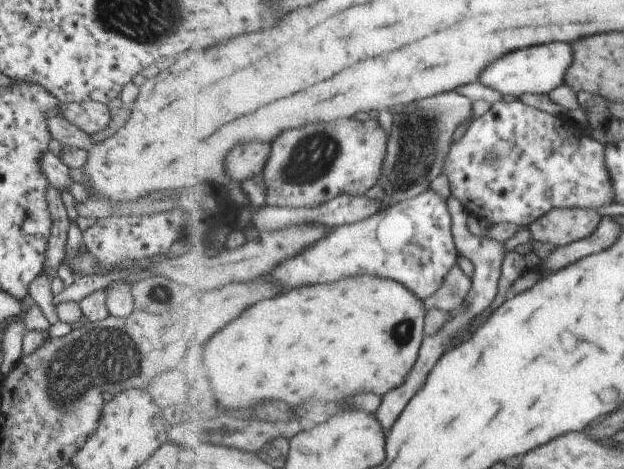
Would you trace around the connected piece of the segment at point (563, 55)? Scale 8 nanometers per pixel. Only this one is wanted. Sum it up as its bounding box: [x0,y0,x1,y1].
[480,43,574,97]

